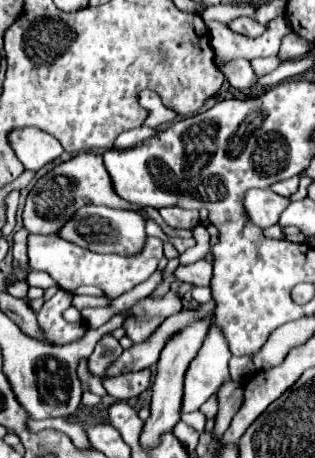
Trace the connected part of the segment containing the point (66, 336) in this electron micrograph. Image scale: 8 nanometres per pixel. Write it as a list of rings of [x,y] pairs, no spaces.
[[[59,289],[57,294],[47,300],[39,312],[39,328],[43,332],[43,338],[51,344],[69,344],[79,340],[87,328],[83,322],[65,322],[63,310],[72,304],[72,294]]]

